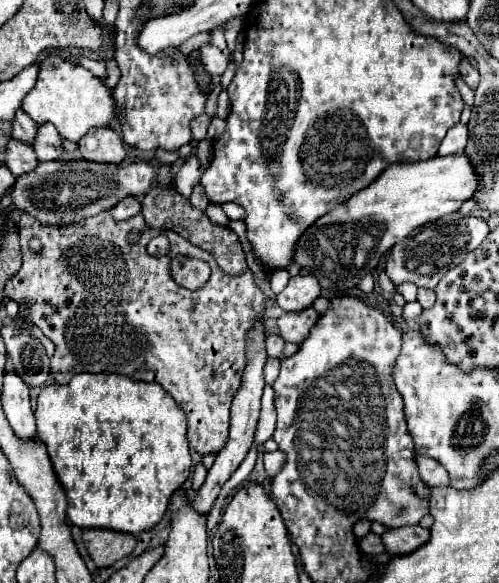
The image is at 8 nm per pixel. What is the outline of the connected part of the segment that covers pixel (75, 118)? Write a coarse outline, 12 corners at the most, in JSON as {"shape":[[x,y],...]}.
{"shape":[[48,53],[22,109],[74,143],[110,125],[92,71]]}

